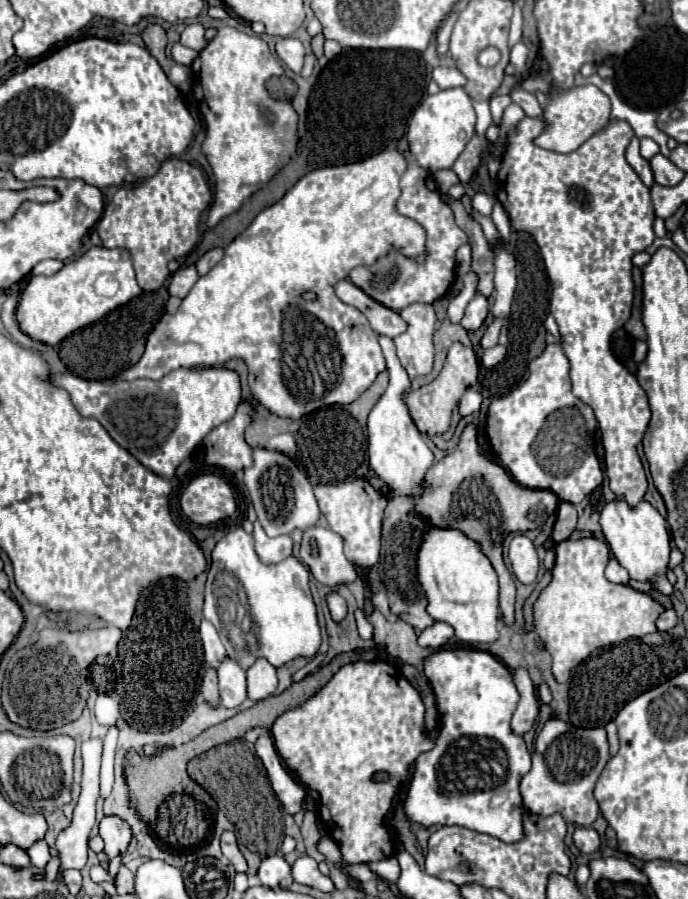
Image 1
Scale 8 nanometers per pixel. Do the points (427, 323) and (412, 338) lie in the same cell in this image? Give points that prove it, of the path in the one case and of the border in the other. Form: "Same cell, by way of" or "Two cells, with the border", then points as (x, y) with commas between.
Same cell, by way of (417, 329)

